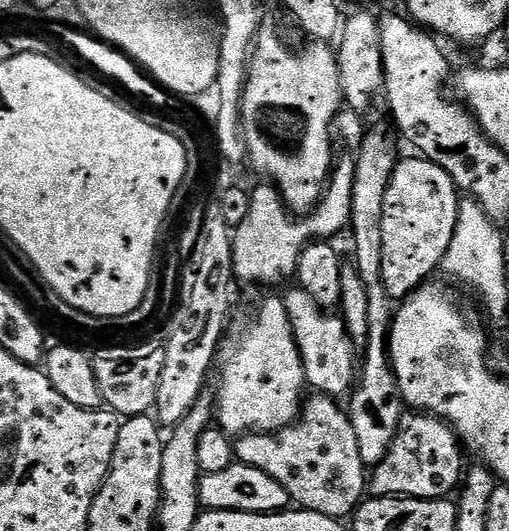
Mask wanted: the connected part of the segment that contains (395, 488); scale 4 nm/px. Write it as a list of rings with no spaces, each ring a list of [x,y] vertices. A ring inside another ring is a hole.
[[[425,412],[403,413],[394,443],[384,460],[368,474],[368,490],[373,497],[445,499],[459,489],[464,477],[463,447],[448,423]]]

